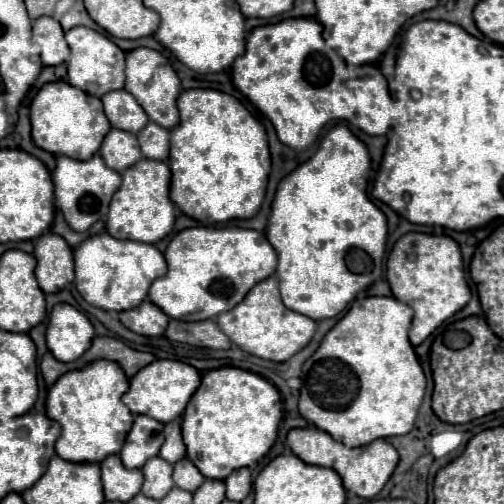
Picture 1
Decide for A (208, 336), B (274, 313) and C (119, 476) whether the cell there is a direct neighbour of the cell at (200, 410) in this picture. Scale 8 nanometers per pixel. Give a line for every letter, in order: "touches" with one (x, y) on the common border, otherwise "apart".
A: apart
B: apart
C: apart

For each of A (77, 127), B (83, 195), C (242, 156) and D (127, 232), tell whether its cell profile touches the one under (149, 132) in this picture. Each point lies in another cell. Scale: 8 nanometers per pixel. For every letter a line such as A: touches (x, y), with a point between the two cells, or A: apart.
A: apart
B: apart
C: touches (169, 145)
D: touches (154, 159)

